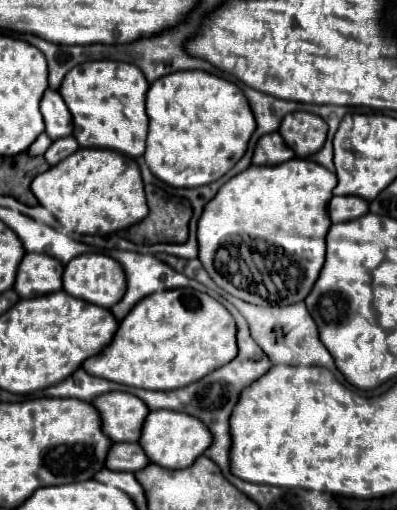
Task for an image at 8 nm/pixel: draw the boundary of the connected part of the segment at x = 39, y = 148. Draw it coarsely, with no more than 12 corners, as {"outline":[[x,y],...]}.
{"outline":[[41,133],[29,147],[29,155],[43,155],[51,139]]}

